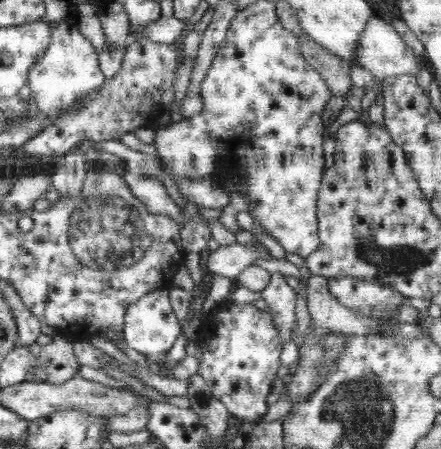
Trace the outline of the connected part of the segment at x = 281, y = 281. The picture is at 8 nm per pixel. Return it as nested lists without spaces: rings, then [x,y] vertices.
[[[272,273],[268,286],[261,290],[261,298],[267,304],[267,311],[273,318],[277,328],[281,346],[292,336],[294,326],[297,326],[294,307],[297,292],[285,281],[285,276]]]

